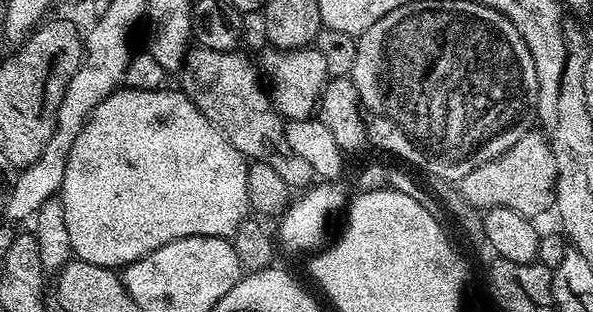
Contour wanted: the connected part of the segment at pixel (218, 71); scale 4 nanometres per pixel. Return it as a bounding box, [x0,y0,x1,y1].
[178,46,297,170]

